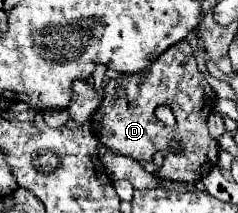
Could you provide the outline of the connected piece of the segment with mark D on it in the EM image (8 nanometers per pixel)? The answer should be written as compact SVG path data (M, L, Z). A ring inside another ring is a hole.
M182 41L176 43L176 47L164 51L164 55L160 55L160 59L156 59L156 63L148 67L148 71L140 71L140 75L122 75L118 79L108 81L108 85L104 87L104 99L90 119L90 127L96 139L114 153L130 155L142 161L152 161L152 155L160 151L164 155L164 161L168 161L168 167L160 171L164 179L196 183L206 173L210 173L210 169L216 167L218 163L220 147L206 127L206 119L214 103L216 103L214 89L208 85L206 77L198 71L194 51L186 41ZM118 87L126 89L124 99L116 97ZM158 105L172 107L176 127L170 129L156 119L154 109ZM172 137L184 143L184 151L180 155L168 153L170 149L166 145Z

